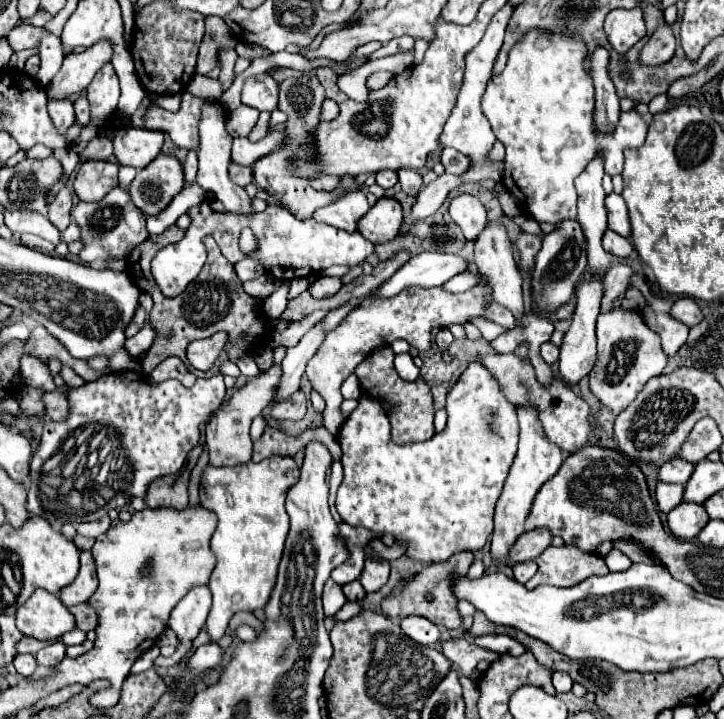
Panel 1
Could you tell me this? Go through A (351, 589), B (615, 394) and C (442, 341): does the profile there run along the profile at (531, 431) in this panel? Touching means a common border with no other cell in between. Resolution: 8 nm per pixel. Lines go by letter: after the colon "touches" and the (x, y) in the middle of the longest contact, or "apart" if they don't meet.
A: apart
B: apart
C: apart

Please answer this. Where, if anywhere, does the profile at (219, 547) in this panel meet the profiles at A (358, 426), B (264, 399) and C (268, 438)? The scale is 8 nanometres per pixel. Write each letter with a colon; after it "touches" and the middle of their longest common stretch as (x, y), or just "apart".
A: apart
B: touches (229, 465)
C: touches (271, 456)

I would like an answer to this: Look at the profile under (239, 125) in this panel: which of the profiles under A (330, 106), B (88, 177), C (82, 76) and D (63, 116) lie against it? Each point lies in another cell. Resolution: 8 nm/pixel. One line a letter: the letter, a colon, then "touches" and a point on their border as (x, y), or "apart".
A: apart
B: apart
C: apart
D: apart

